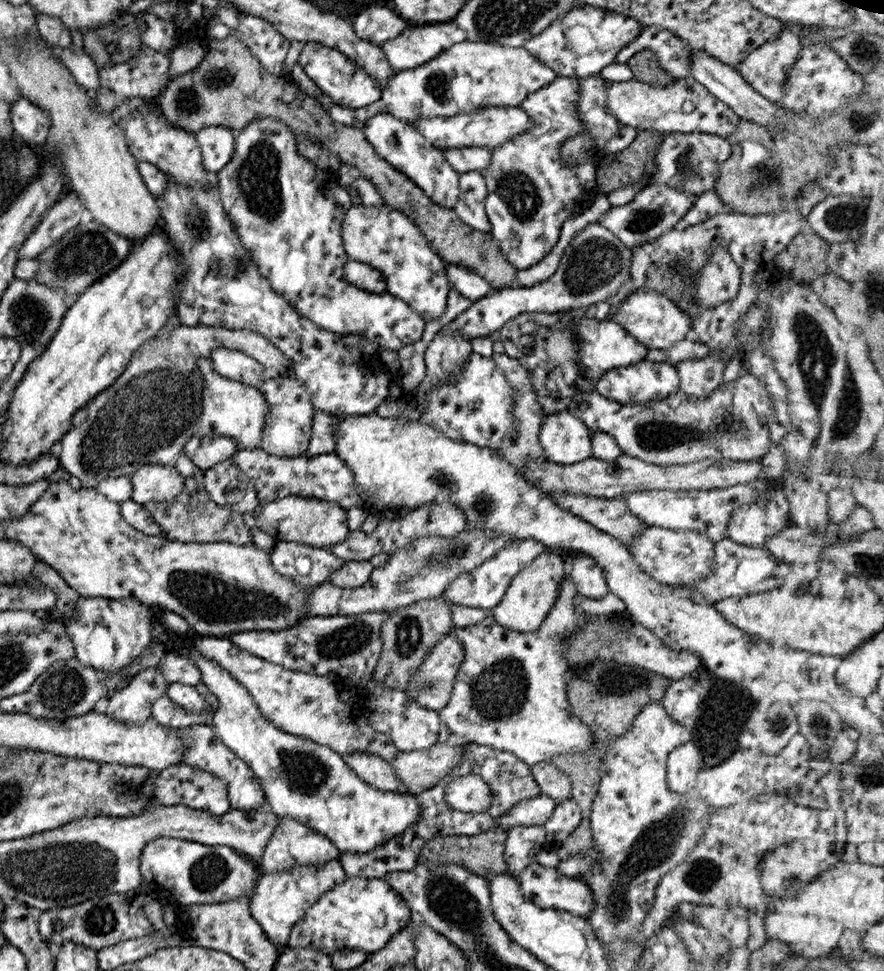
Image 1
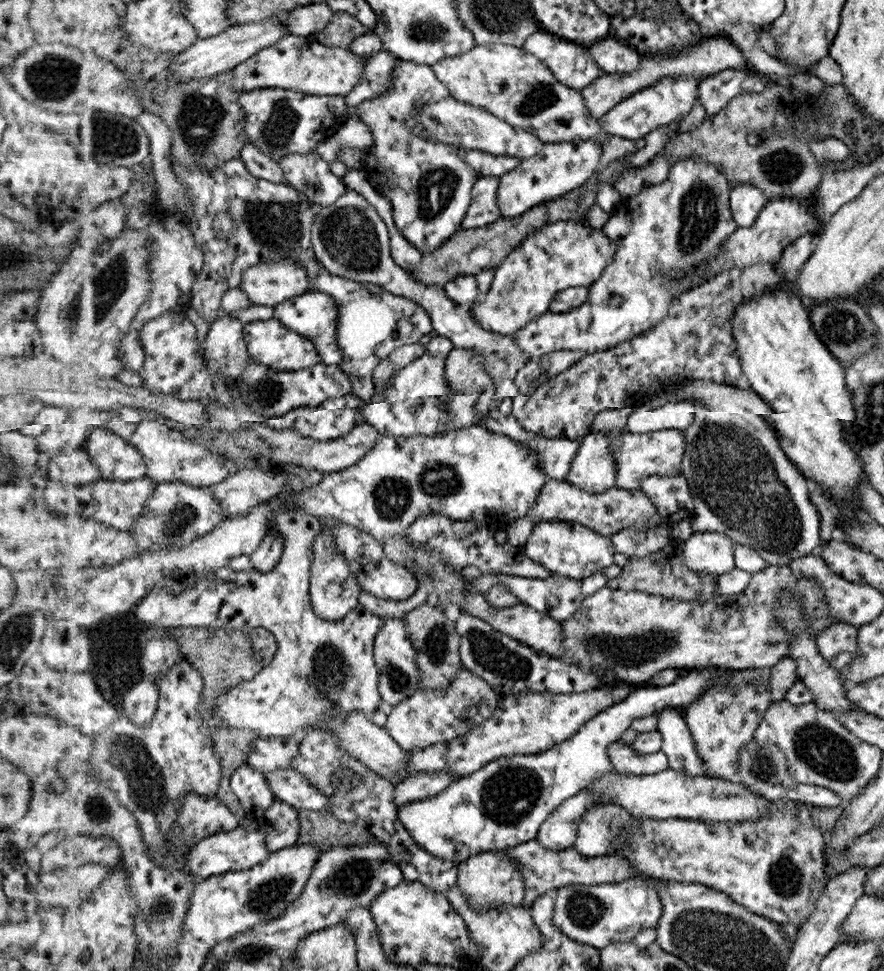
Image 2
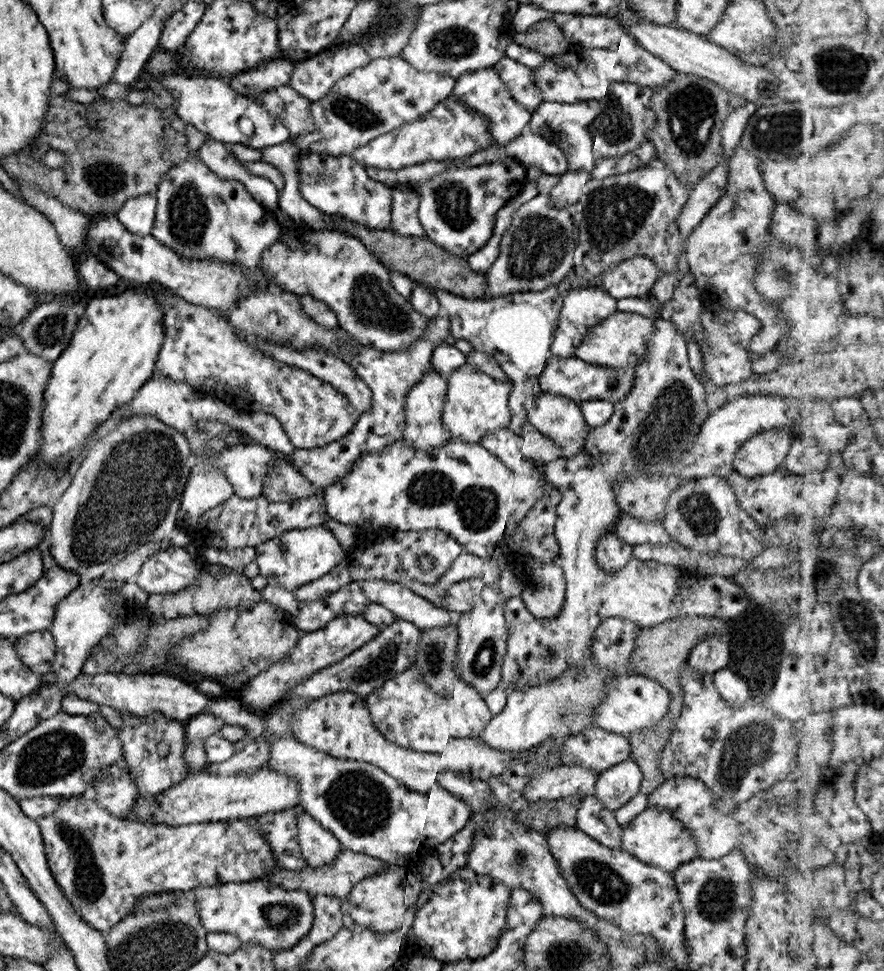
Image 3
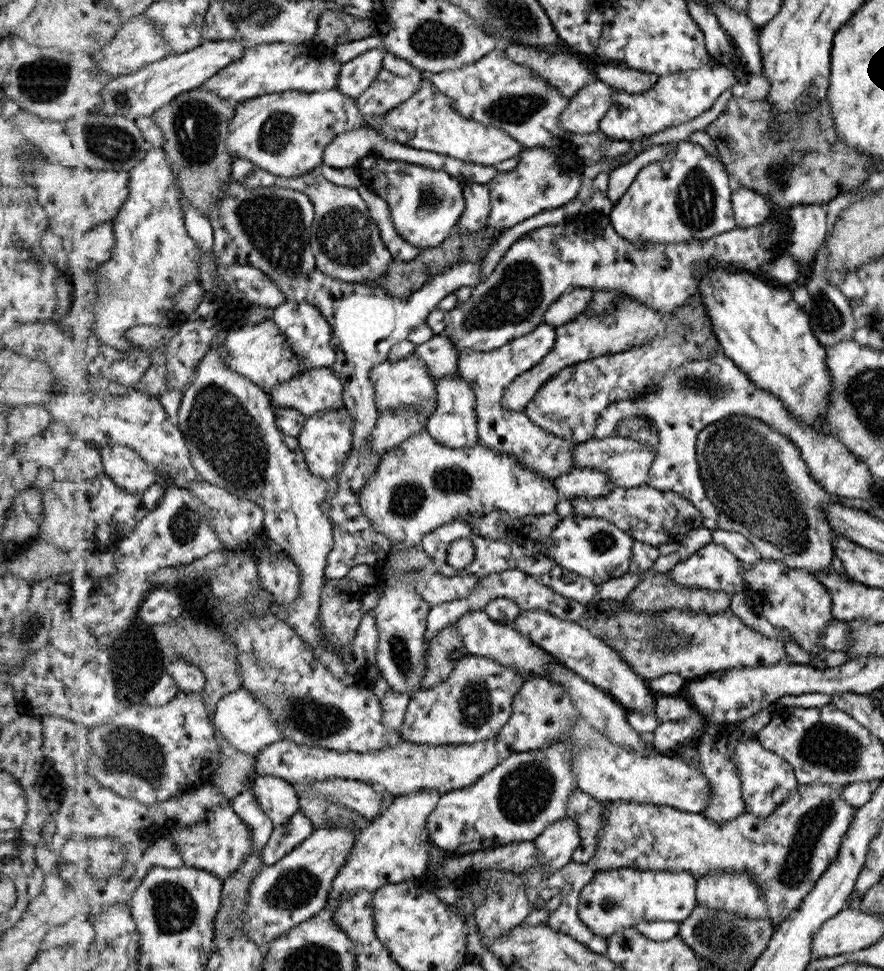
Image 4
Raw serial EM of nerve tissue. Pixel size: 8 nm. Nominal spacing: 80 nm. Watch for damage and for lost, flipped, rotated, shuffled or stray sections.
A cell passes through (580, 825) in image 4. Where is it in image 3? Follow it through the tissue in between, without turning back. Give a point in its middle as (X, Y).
(281, 827)

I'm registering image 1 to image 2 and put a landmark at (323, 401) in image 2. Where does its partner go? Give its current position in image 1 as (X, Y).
(583, 430)

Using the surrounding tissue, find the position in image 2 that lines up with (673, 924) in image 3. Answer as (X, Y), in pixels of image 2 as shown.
(204, 933)

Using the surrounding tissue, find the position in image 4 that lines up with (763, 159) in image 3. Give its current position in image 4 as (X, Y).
(122, 168)

